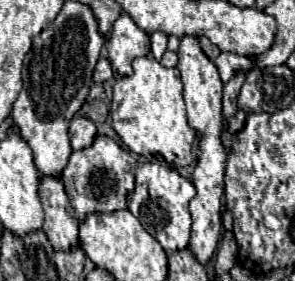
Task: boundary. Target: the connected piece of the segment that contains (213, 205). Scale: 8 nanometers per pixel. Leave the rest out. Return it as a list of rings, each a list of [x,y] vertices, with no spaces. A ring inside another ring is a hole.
[[[182,37],[178,49],[178,71],[184,83],[184,101],[188,111],[188,123],[196,131],[198,145],[196,145],[196,169],[192,175],[192,183],[196,187],[196,197],[190,201],[190,215],[192,215],[192,239],[190,249],[194,257],[208,265],[214,257],[216,247],[222,239],[222,195],[224,195],[224,177],[226,177],[226,161],[228,153],[222,143],[224,131],[224,115],[222,115],[222,81],[214,63],[202,53],[196,37]]]

